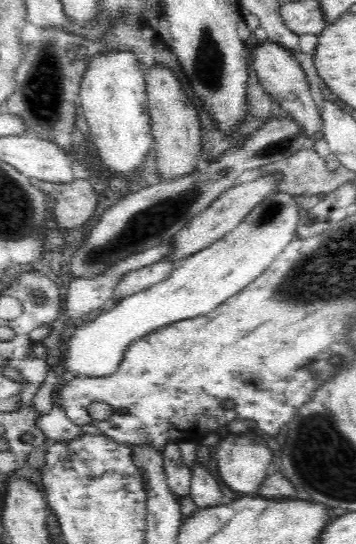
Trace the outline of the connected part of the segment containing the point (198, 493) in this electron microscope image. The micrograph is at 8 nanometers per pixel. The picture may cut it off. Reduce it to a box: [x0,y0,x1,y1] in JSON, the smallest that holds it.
[189,464,222,508]

